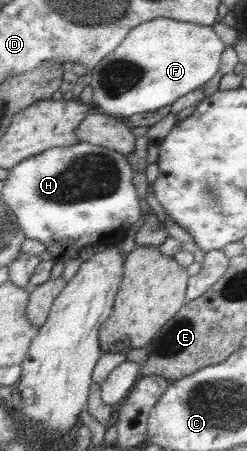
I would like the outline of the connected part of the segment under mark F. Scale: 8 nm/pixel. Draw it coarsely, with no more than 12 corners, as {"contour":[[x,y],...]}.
{"contour":[[153,18],[88,73],[91,106],[125,119],[219,71],[210,26]]}

